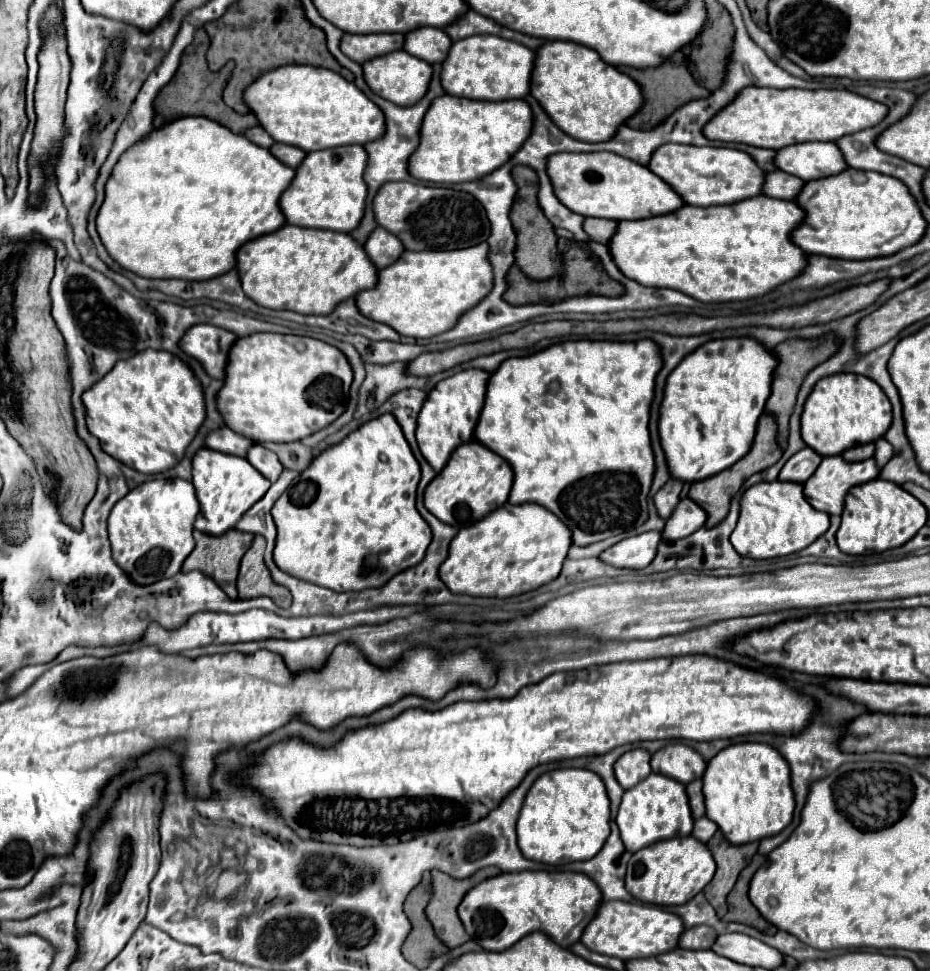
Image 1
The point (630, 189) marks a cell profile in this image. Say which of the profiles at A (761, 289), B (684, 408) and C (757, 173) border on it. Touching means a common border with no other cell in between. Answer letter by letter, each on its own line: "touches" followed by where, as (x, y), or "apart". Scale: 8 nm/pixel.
A: touches (652, 216)
B: apart
C: touches (667, 183)

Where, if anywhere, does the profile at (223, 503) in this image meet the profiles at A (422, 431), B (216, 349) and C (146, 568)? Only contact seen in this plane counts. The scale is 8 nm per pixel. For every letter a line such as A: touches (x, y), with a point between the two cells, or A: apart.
A: apart
B: apart
C: touches (198, 503)

